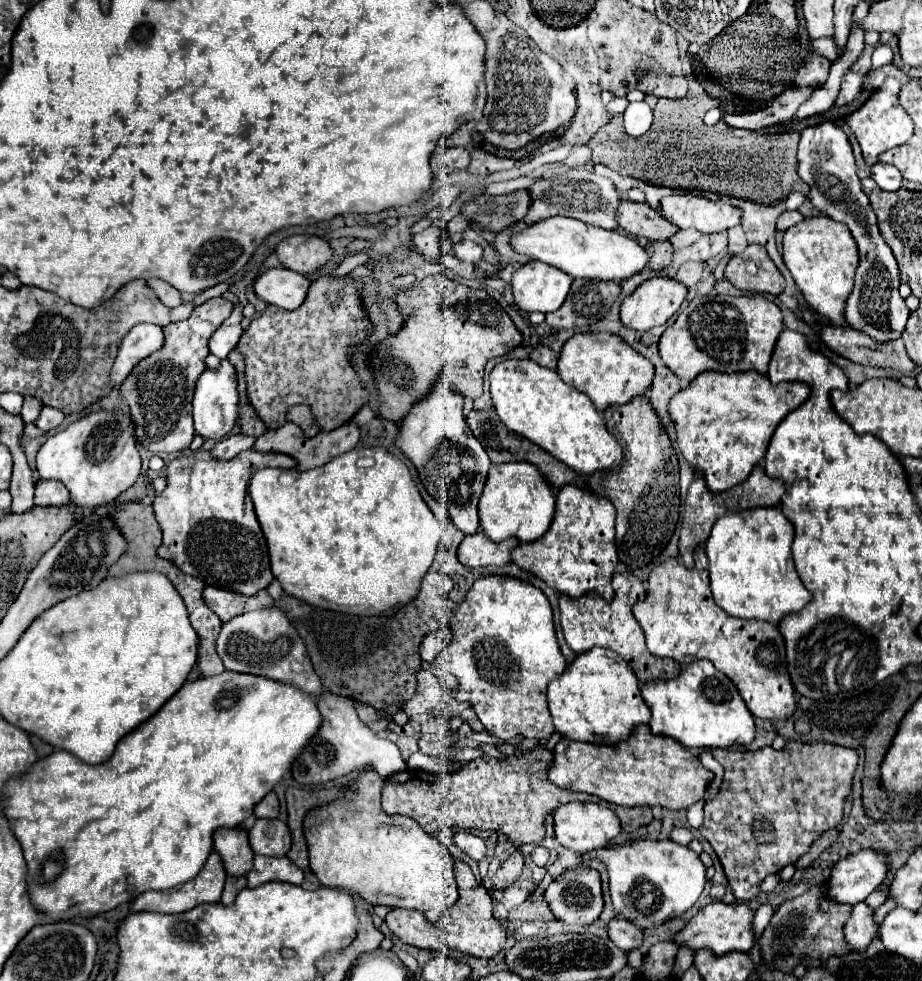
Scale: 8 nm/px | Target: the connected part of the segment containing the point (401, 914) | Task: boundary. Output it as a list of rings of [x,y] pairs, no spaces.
[[[457,866],[457,884],[459,884],[459,900],[453,908],[441,914],[437,924],[425,920],[425,916],[417,910],[389,910],[385,922],[389,930],[407,946],[423,948],[423,950],[459,950],[471,954],[475,958],[493,958],[505,946],[507,932],[501,924],[493,918],[493,904],[489,892],[475,880],[469,866]]]

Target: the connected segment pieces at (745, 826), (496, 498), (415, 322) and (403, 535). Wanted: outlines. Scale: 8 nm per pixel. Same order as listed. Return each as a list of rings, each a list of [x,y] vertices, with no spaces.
[[[787,742],[781,752],[765,746],[757,752],[733,752],[713,750],[713,756],[725,768],[719,794],[705,804],[705,820],[699,828],[701,836],[713,846],[719,856],[727,882],[737,900],[751,900],[759,894],[759,884],[769,874],[779,874],[785,866],[795,864],[811,844],[829,828],[835,828],[843,820],[845,800],[853,790],[853,774],[857,768],[857,752],[851,748],[825,744],[825,742]]]
[[[509,462],[491,466],[483,496],[479,500],[479,522],[485,536],[493,542],[519,538],[521,542],[539,540],[549,530],[555,512],[555,492],[549,488],[537,468],[529,462]]]
[[[445,274],[423,278],[413,290],[401,292],[395,302],[405,318],[405,326],[395,336],[383,340],[371,358],[381,392],[379,414],[387,420],[403,420],[409,408],[433,390],[441,378],[443,364],[473,366],[473,388],[469,388],[473,392],[463,392],[463,396],[479,398],[485,364],[495,356],[507,356],[521,344],[521,332],[495,300],[481,290],[471,290],[449,280]]]
[[[357,446],[329,464],[305,472],[295,468],[259,470],[249,482],[249,496],[267,538],[271,572],[283,590],[311,606],[343,614],[373,616],[411,602],[443,534],[441,522],[423,502],[409,468],[381,446]]]

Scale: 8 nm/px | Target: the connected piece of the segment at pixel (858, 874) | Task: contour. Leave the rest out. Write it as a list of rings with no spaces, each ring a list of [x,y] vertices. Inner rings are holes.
[[[861,850],[839,860],[833,866],[823,896],[829,902],[855,906],[863,902],[873,890],[879,888],[879,884],[885,880],[885,874],[887,874],[887,854]]]

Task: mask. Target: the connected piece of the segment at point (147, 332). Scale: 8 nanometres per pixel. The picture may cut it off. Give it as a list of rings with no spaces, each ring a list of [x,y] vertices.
[[[137,324],[133,326],[125,338],[121,340],[115,364],[111,368],[109,374],[109,382],[111,388],[119,386],[131,372],[131,368],[147,358],[149,354],[153,354],[155,350],[159,350],[163,346],[163,330],[161,326],[153,326],[153,324]]]

